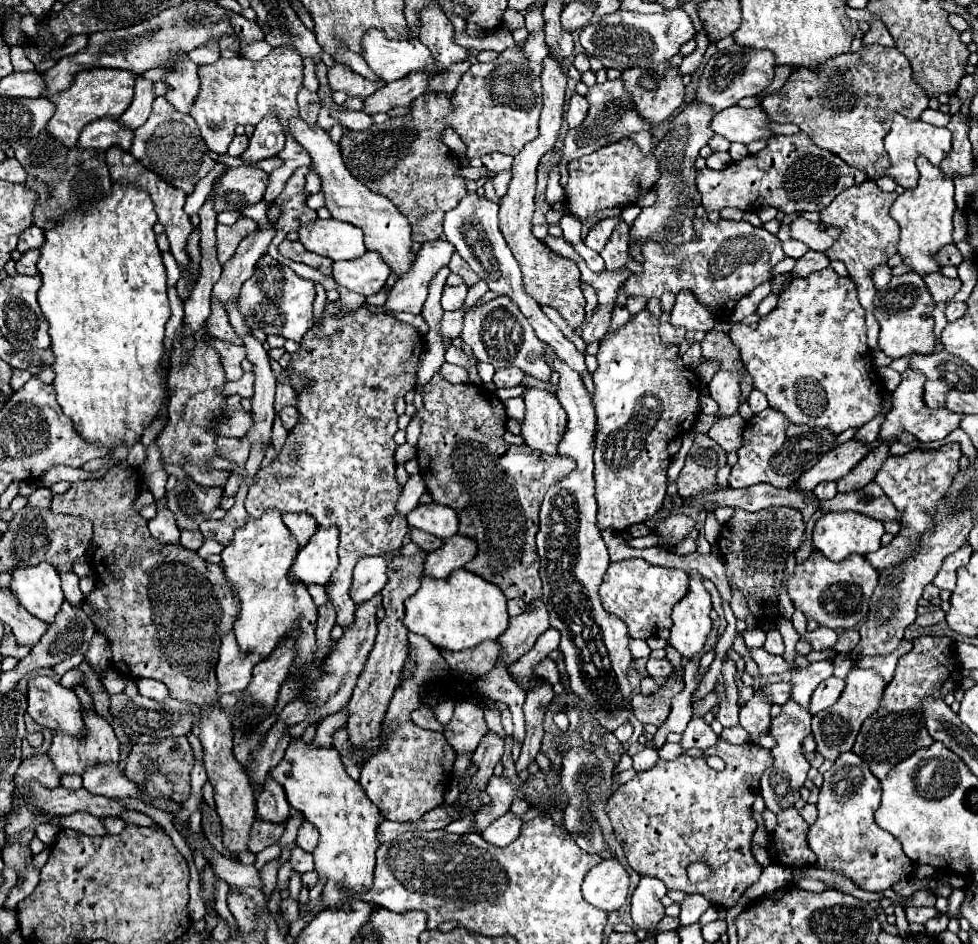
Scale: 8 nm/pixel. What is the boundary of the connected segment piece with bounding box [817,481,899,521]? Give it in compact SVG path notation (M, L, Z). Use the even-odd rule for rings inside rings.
M873 481L865 485L863 489L857 489L853 493L837 493L829 501L819 501L817 505L821 511L857 511L863 515L869 515L873 519L885 521L885 519L899 519L899 511L893 507L889 497L881 491L881 487Z

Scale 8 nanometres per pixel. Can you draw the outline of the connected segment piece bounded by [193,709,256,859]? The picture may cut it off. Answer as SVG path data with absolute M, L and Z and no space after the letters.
M205 709L201 713L201 721L195 723L195 727L193 727L193 735L197 735L203 743L205 769L207 769L209 781L215 787L215 807L217 807L217 813L219 813L221 825L223 825L223 845L227 847L231 857L237 859L237 855L241 851L247 851L251 825L256 820L256 799L255 793L251 791L247 773L243 771L243 767L233 757L231 717L225 715L225 711L221 711L221 709Z

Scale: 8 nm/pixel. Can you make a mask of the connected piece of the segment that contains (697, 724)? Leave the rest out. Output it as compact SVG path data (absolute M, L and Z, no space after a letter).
M695 715L691 719L691 723L687 725L685 733L683 733L683 741L681 741L681 747L683 749L691 749L691 747L699 747L699 749L709 749L709 747L715 747L719 741L719 735L713 733L711 725L705 723L703 715Z

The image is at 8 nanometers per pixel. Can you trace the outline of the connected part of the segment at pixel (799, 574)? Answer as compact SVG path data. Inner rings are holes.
M813 549L803 563L795 565L793 575L785 581L785 589L793 607L803 611L807 619L813 619L821 627L829 629L851 629L867 615L869 599L877 587L877 581L879 575L865 557L849 555L843 563L833 563Z

